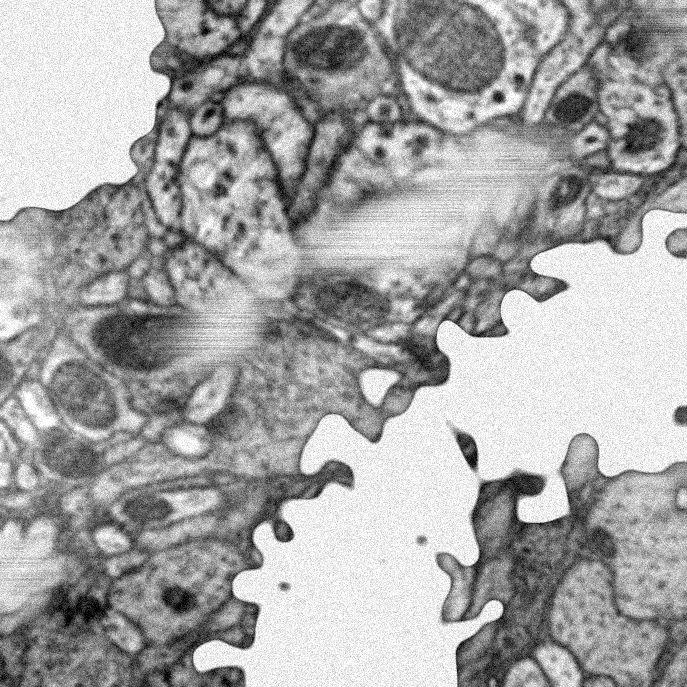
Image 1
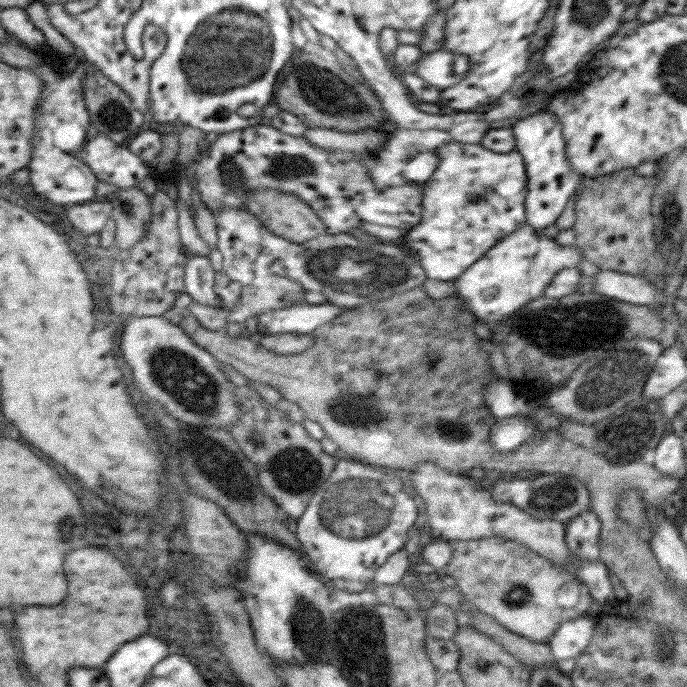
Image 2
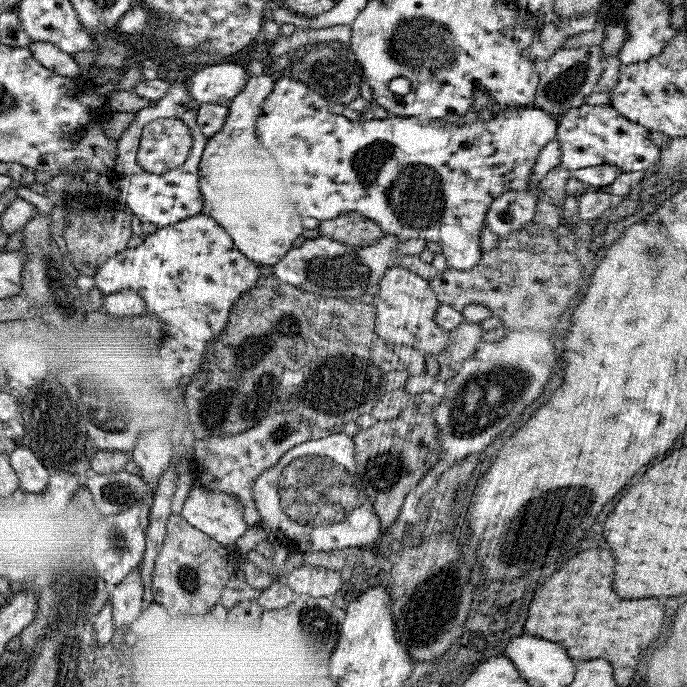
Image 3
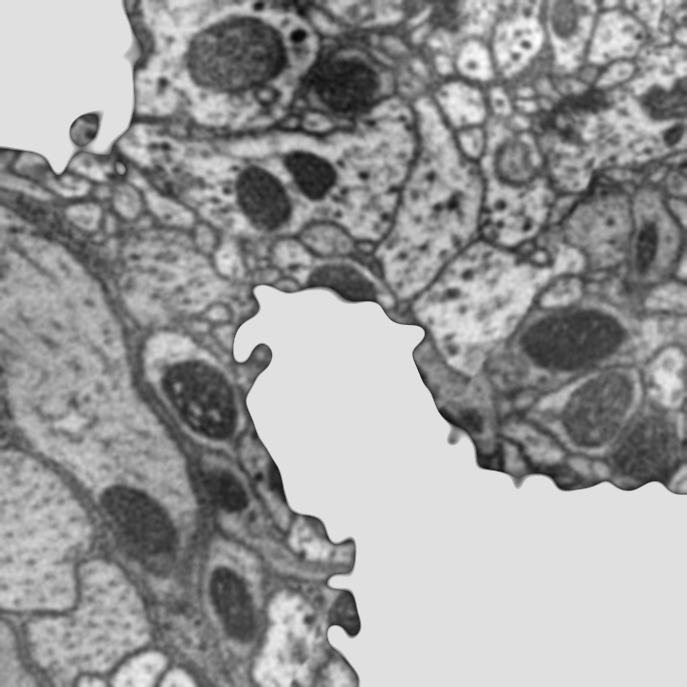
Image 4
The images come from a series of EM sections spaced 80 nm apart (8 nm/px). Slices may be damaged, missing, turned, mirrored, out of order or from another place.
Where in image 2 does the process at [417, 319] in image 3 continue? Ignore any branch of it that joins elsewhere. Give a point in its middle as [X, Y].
[264, 291]

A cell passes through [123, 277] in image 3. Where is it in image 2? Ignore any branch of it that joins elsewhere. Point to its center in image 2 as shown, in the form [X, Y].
[510, 275]

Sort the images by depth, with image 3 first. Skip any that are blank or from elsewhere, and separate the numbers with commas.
3, 4, 2, 1

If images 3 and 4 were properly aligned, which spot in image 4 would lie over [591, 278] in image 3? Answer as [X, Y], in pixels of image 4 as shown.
[108, 291]

